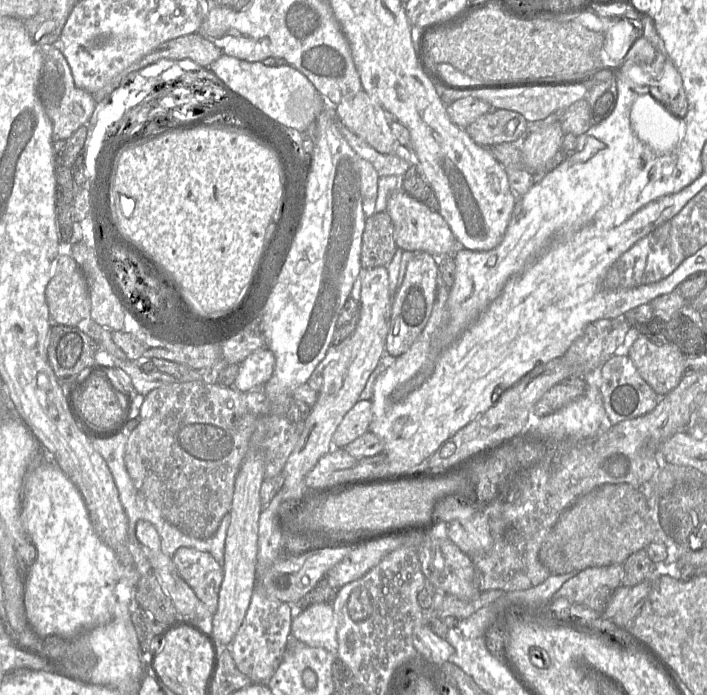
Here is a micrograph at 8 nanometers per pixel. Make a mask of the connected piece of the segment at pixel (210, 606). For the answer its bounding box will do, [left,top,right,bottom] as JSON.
[172,547,223,612]

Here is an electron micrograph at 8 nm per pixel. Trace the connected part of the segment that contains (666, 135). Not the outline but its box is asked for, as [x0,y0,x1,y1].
[630,93,684,155]

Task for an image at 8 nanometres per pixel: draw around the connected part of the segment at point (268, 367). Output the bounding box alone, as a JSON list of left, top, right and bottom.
[233,348,275,392]

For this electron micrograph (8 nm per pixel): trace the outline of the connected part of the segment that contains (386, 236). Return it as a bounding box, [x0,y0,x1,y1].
[361,212,397,268]

